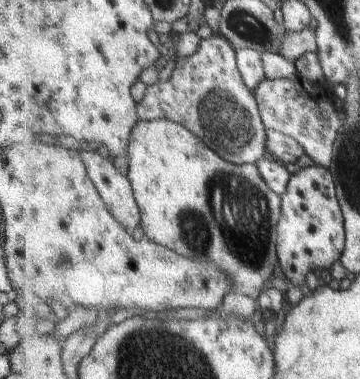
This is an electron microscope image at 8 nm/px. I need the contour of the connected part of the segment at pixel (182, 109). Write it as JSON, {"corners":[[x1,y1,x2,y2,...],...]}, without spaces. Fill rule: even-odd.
{"corners":[[219,33,203,38,194,55,176,59,168,80,148,86,137,110,140,120,166,118,190,126,192,133,230,163,255,164,268,155,270,129,263,120,255,93,242,77,237,50]]}

